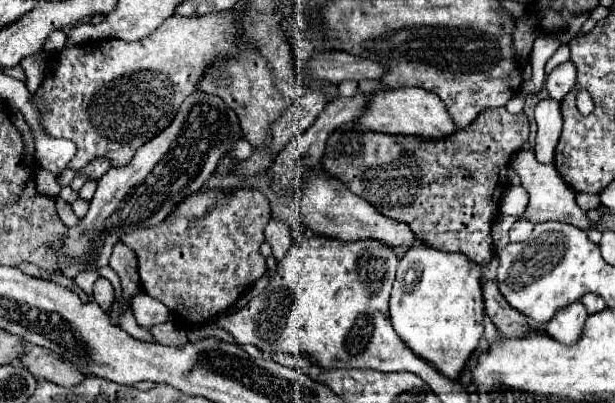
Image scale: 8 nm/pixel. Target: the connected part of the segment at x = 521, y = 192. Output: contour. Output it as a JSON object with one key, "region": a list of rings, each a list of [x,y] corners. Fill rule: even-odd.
{"region":[[[508,185],[501,197],[499,203],[499,211],[501,213],[509,213],[509,215],[521,215],[527,203],[527,195],[525,189],[521,185]]]}

